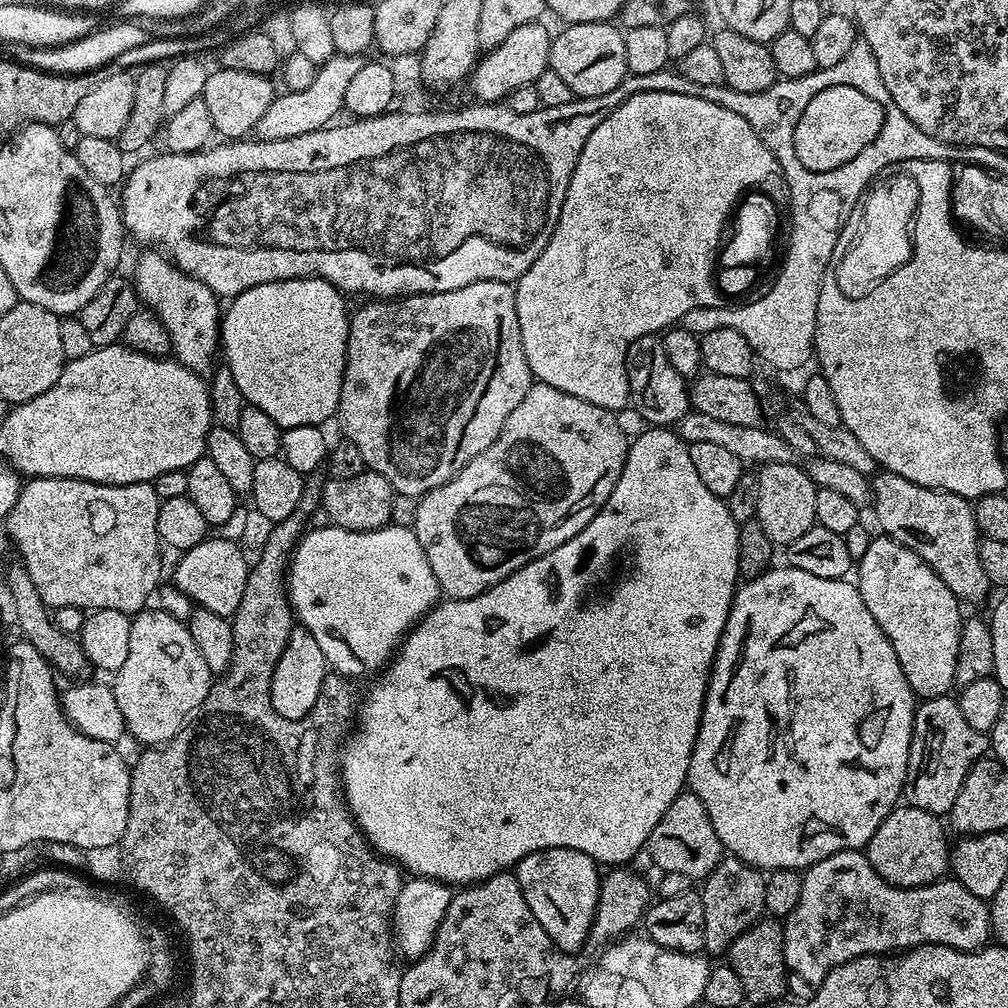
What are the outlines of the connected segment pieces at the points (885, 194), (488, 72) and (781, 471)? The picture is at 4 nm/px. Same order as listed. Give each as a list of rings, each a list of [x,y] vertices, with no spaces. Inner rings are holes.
[[[900,160],[891,164],[883,175],[872,181],[866,193],[859,213],[860,229],[856,232],[855,223],[849,222],[841,230],[828,268],[832,272],[832,284],[836,284],[836,292],[840,292],[844,300],[868,300],[876,288],[884,288],[892,276],[900,276],[900,272],[904,272],[904,268],[908,268],[908,264],[920,256],[920,252],[916,252],[916,228],[920,228],[920,204],[924,204],[924,188],[920,188],[924,168],[928,168],[928,160]]]
[[[543,23],[523,24],[514,30],[497,48],[485,51],[477,59],[471,73],[472,92],[477,101],[500,102],[519,88],[535,85],[538,74],[549,71],[548,59],[552,36],[543,28]]]
[[[765,463],[759,470],[761,472],[757,474],[756,486],[754,485],[757,498],[755,519],[760,521],[762,530],[766,530],[766,538],[770,538],[773,545],[792,544],[794,538],[802,538],[802,534],[806,534],[806,530],[810,530],[816,524],[816,483],[808,477],[807,471],[799,463]]]

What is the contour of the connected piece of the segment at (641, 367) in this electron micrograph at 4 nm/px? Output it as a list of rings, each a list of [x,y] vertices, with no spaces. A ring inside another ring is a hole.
[[[659,335],[643,336],[634,342],[630,342],[630,350],[626,354],[626,378],[628,379],[628,394],[631,407],[641,412],[642,418],[652,426],[676,426],[680,420],[690,411],[690,384],[674,365],[666,354],[666,346]]]

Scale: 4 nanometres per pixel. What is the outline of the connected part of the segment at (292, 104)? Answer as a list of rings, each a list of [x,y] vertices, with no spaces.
[[[333,54],[325,64],[319,65],[314,82],[304,92],[285,91],[284,96],[277,95],[272,105],[262,114],[254,132],[261,140],[285,140],[303,132],[313,132],[319,128],[327,128],[332,120],[344,108],[346,86],[350,86],[350,78],[362,70],[365,61],[359,56],[342,56]]]

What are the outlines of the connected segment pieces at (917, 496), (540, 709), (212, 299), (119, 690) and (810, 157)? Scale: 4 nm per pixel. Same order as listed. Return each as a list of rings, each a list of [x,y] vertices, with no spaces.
[[[887,470],[879,474],[881,476],[877,480],[873,479],[870,484],[874,505],[876,504],[876,520],[880,523],[879,531],[919,553],[928,565],[948,583],[950,590],[958,598],[973,596],[976,600],[986,599],[990,585],[980,557],[982,533],[980,527],[976,525],[976,513],[969,497],[959,496],[941,488],[918,486],[918,482],[910,482],[910,478],[902,478]]]
[[[648,430],[642,438],[635,441],[634,446],[629,447],[626,471],[618,478],[610,498],[606,498],[606,502],[598,510],[596,517],[578,535],[570,538],[562,546],[558,546],[550,554],[514,570],[514,574],[510,574],[505,580],[489,588],[487,592],[465,600],[441,599],[425,616],[421,616],[411,631],[403,637],[398,651],[391,657],[387,667],[383,669],[382,675],[379,677],[381,680],[369,690],[364,705],[361,708],[359,705],[358,720],[360,716],[360,725],[357,726],[356,733],[349,738],[348,745],[344,748],[344,765],[340,768],[340,776],[344,779],[345,802],[343,801],[343,803],[365,841],[381,857],[391,860],[405,873],[425,880],[438,880],[449,886],[479,884],[480,881],[499,872],[515,869],[516,863],[522,858],[526,858],[526,854],[558,846],[566,846],[570,850],[582,850],[582,854],[590,854],[590,858],[594,858],[596,863],[601,866],[624,866],[629,863],[627,860],[634,859],[639,852],[641,855],[654,826],[658,826],[658,818],[662,818],[662,814],[666,814],[670,802],[674,802],[674,798],[678,798],[680,793],[685,791],[690,780],[688,767],[704,709],[708,676],[712,672],[716,647],[722,638],[722,630],[726,626],[728,611],[732,605],[738,581],[741,579],[740,567],[738,566],[739,533],[740,525],[731,517],[727,503],[721,497],[710,494],[710,490],[706,490],[705,484],[702,483],[702,478],[698,478],[698,470],[694,470],[694,462],[690,462],[690,454],[686,444],[678,438],[677,433],[672,430]]]
[[[152,250],[141,251],[144,253],[137,258],[136,269],[132,272],[134,295],[158,321],[170,348],[172,344],[171,355],[191,372],[207,373],[208,363],[215,352],[217,355],[221,343],[222,308],[216,305],[218,297],[203,282],[195,280],[187,272],[181,272],[163,251],[148,251]]]
[[[155,611],[132,616],[130,654],[126,654],[126,662],[122,662],[120,669],[114,673],[116,684],[111,685],[112,692],[118,698],[118,710],[122,710],[127,735],[144,744],[140,746],[163,746],[174,739],[203,705],[214,683],[214,674],[206,666],[206,658],[198,654],[198,646],[194,646],[194,638],[190,638],[187,623],[175,620],[169,612]]]
[[[833,83],[825,85],[814,102],[808,102],[810,108],[796,117],[791,128],[791,153],[798,154],[800,162],[826,170],[844,160],[860,160],[864,152],[872,152],[872,144],[884,136],[884,128],[888,128],[889,103],[878,100],[878,104],[870,102],[862,94],[854,90],[852,84]]]

